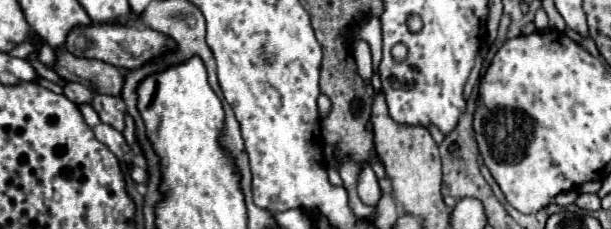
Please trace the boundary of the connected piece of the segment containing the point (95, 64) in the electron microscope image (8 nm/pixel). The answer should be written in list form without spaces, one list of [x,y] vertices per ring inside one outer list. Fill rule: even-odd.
[[[56,50],[58,62],[54,72],[58,72],[64,80],[74,80],[86,84],[92,92],[106,92],[108,96],[118,98],[124,86],[124,72],[116,66],[110,66],[100,60],[78,58],[66,50]]]

